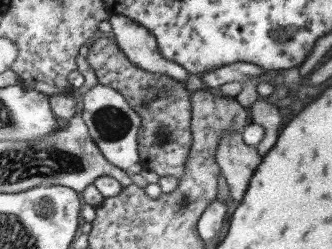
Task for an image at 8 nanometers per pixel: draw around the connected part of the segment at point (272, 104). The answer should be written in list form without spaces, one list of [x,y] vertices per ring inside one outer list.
[[[258,97],[252,107],[250,122],[252,125],[262,127],[263,136],[255,144],[255,149],[260,157],[264,156],[274,146],[278,134],[278,124],[282,120],[280,114],[281,102],[276,98]]]

